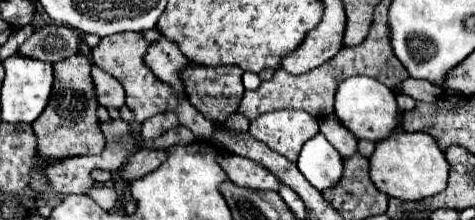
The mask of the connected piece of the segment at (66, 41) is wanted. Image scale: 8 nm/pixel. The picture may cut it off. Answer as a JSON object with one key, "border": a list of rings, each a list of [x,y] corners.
{"border":[[[47,25],[37,29],[21,47],[21,55],[29,55],[33,59],[57,63],[79,51],[79,35],[75,29]]]}

